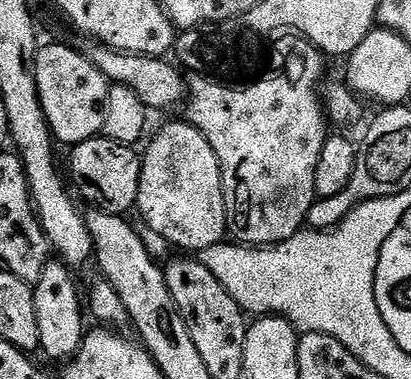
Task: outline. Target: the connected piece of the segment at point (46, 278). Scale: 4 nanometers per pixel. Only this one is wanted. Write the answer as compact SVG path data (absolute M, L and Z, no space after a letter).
M59 258L49 259L40 277L34 282L34 314L38 314L38 334L41 353L45 352L52 360L67 362L76 355L84 341L86 327L86 304L80 301L80 292L76 289L77 273Z

